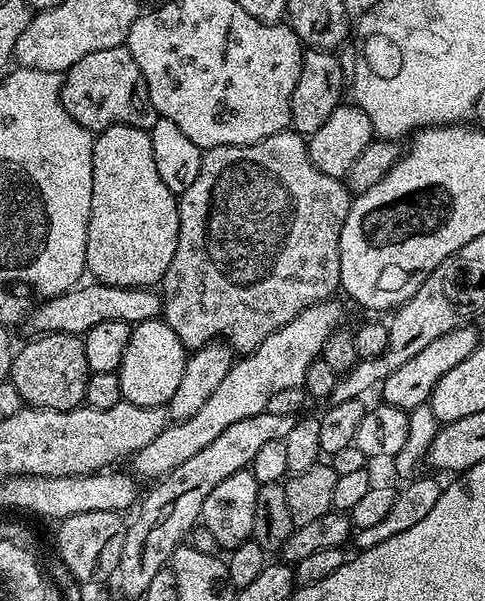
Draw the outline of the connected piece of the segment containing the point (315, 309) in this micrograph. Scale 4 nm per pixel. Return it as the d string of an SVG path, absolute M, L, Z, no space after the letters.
M335 300L318 302L284 323L284 327L280 327L272 335L268 335L268 339L264 339L264 343L260 343L252 352L239 356L228 375L224 375L220 387L216 387L216 391L208 395L204 407L200 407L200 411L196 411L192 419L167 424L166 429L160 431L160 435L156 435L152 443L148 443L148 447L134 454L133 472L139 478L165 477L176 467L180 467L180 463L185 463L203 447L208 447L208 443L213 443L223 431L228 431L232 423L240 423L240 419L252 419L252 415L265 413L268 399L272 399L272 395L288 387L304 386L304 375L308 367L312 367L312 363L321 358L324 343L328 343L328 335L339 328L343 322L341 319L342 309Z

